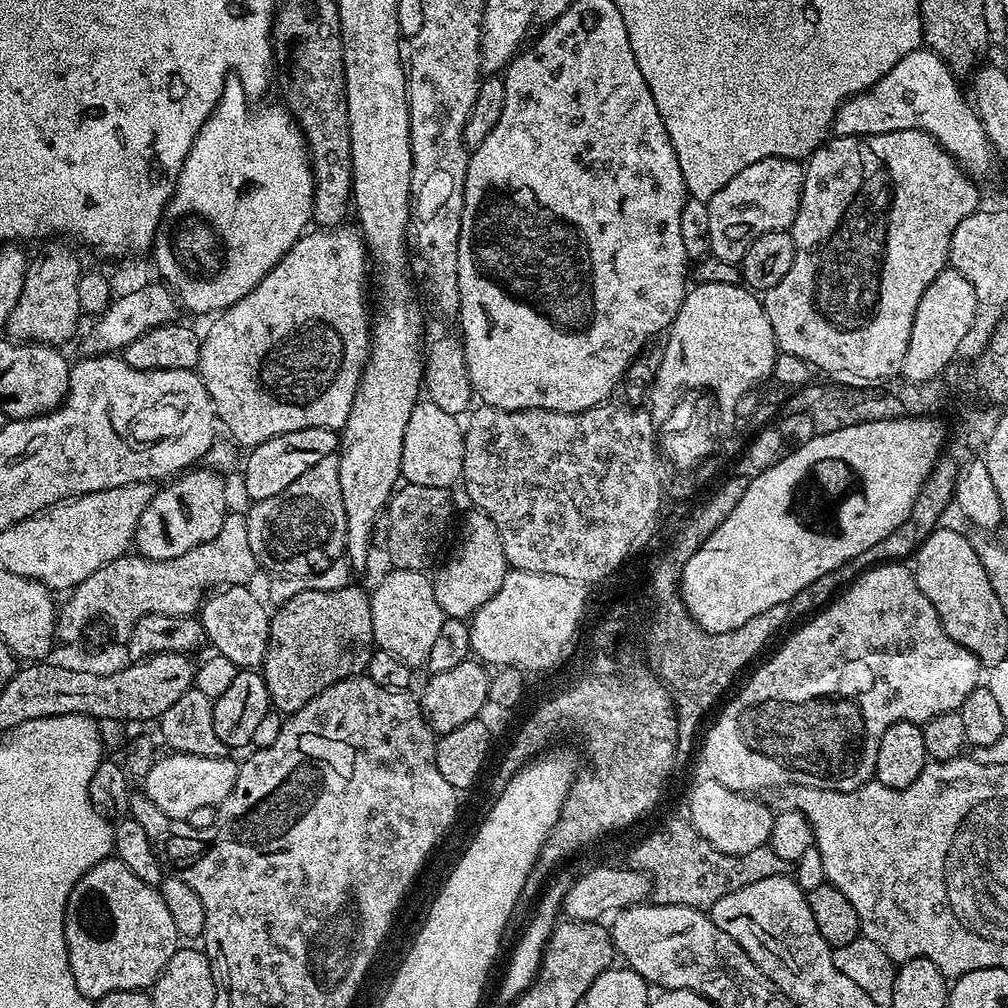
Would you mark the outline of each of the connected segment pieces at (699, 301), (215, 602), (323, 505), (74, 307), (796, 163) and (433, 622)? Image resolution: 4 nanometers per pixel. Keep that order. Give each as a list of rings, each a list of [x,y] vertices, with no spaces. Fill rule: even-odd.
[[[697,284],[695,286],[689,287],[688,291],[684,294],[684,301],[678,310],[678,314],[672,320],[671,328],[667,329],[666,337],[667,336],[668,340],[665,339],[663,341],[664,357],[662,358],[662,366],[658,366],[658,374],[654,378],[652,387],[646,397],[647,407],[650,409],[652,414],[652,423],[657,426],[664,426],[668,424],[666,422],[671,418],[672,411],[674,411],[676,408],[676,395],[678,395],[679,392],[683,390],[683,388],[700,388],[696,390],[710,390],[706,388],[713,388],[713,390],[716,391],[716,394],[714,393],[714,400],[718,405],[719,411],[721,408],[722,411],[728,414],[733,411],[733,408],[736,407],[736,404],[739,403],[744,395],[750,391],[753,391],[753,389],[758,386],[755,384],[762,383],[763,380],[767,378],[767,376],[769,379],[769,377],[773,375],[776,366],[776,358],[778,355],[776,339],[774,338],[774,330],[770,326],[770,318],[766,318],[766,310],[764,309],[761,297],[757,295],[755,291],[749,290],[747,287],[741,286],[740,284]]]
[[[230,584],[227,588],[213,591],[203,601],[198,619],[207,641],[213,644],[219,655],[230,658],[238,670],[256,670],[264,663],[270,647],[270,612],[251,592],[251,587],[243,584]]]
[[[339,455],[322,458],[322,462],[310,466],[310,470],[306,470],[306,474],[298,478],[298,482],[290,482],[290,486],[286,486],[282,494],[274,498],[257,500],[251,505],[252,509],[246,512],[250,550],[261,569],[269,568],[270,571],[277,572],[277,577],[280,578],[311,578],[317,572],[324,572],[333,567],[345,555],[346,506],[342,506],[339,469]]]
[[[60,242],[45,243],[45,248],[29,263],[22,294],[14,310],[10,310],[6,332],[17,342],[64,346],[82,319],[78,296],[82,273],[80,260],[70,245],[56,243]]]
[[[762,158],[762,162],[754,162],[746,166],[746,170],[738,170],[722,190],[715,192],[706,201],[710,216],[710,228],[708,230],[708,251],[712,256],[739,265],[743,260],[746,250],[762,234],[771,232],[783,232],[791,229],[794,218],[798,214],[798,206],[804,189],[804,164],[799,160],[787,160],[786,158]]]
[[[401,568],[389,573],[370,592],[375,647],[394,654],[394,658],[402,658],[402,662],[406,662],[410,669],[423,669],[430,658],[436,635],[442,630],[442,622],[446,618],[444,611],[442,606],[438,606],[431,579],[425,573]]]

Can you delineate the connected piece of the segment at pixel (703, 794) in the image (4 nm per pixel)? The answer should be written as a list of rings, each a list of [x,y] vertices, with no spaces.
[[[711,778],[703,779],[693,786],[688,796],[686,815],[694,830],[698,830],[698,834],[702,834],[710,846],[726,854],[746,854],[750,850],[765,847],[772,833],[773,809],[755,800],[755,795],[735,792]]]

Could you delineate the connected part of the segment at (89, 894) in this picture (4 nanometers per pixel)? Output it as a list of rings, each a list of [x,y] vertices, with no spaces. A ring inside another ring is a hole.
[[[115,858],[99,860],[90,866],[90,870],[86,870],[86,874],[82,874],[82,878],[78,878],[66,902],[64,933],[70,974],[74,974],[78,990],[82,990],[82,994],[93,1002],[111,992],[151,989],[178,947],[174,918],[170,918],[170,910],[166,910],[166,902],[162,902],[159,887],[142,882],[130,866]]]

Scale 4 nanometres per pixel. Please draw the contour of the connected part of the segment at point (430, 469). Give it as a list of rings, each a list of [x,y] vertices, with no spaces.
[[[421,399],[406,422],[406,438],[402,442],[400,475],[407,483],[451,489],[452,483],[464,475],[464,428],[457,417]]]

